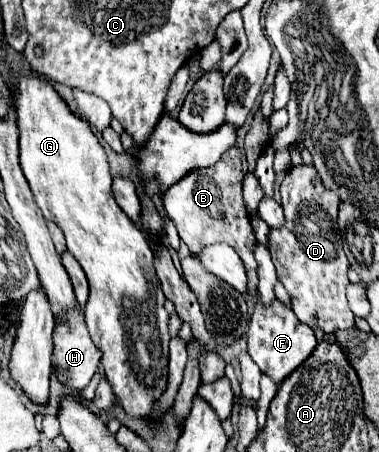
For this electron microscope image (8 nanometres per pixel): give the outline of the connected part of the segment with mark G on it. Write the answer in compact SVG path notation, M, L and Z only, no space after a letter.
M24 60L24 66L18 76L18 94L16 94L16 114L20 130L20 166L34 192L36 204L42 210L46 220L52 220L66 238L68 252L80 262L86 272L90 298L84 308L84 317L88 332L96 346L102 350L102 366L106 378L110 380L114 394L118 396L120 406L132 418L144 418L152 404L160 398L166 388L168 378L168 312L164 310L164 294L158 286L154 274L152 248L146 244L146 238L138 226L124 214L112 196L112 176L108 172L106 152L90 130L90 124L76 116L54 86L30 68Z

